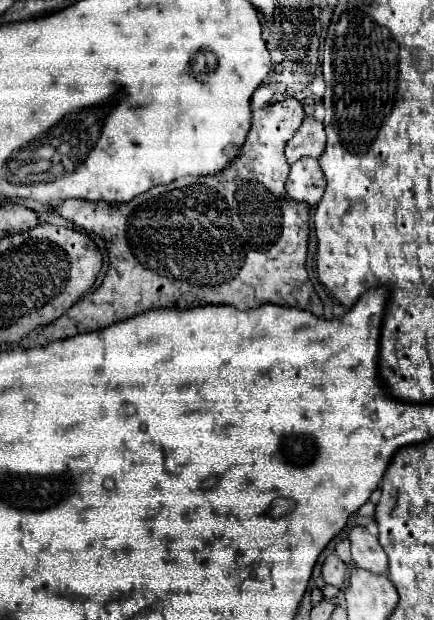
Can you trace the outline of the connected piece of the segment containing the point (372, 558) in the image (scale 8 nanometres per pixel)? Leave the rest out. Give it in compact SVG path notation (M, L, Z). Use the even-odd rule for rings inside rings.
M354 525L348 531L348 539L350 539L350 549L352 549L352 561L358 567L364 567L380 575L388 573L388 559L386 559L384 549L378 543L378 537L370 535L364 527Z

